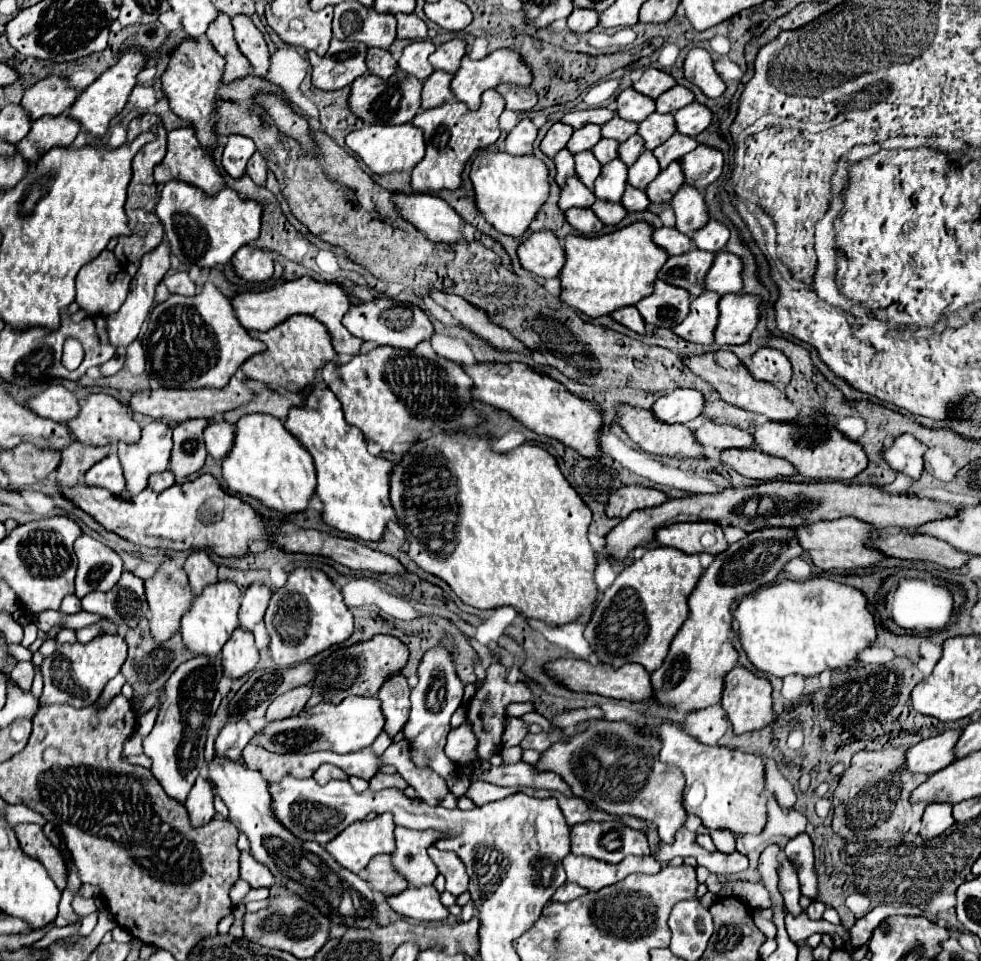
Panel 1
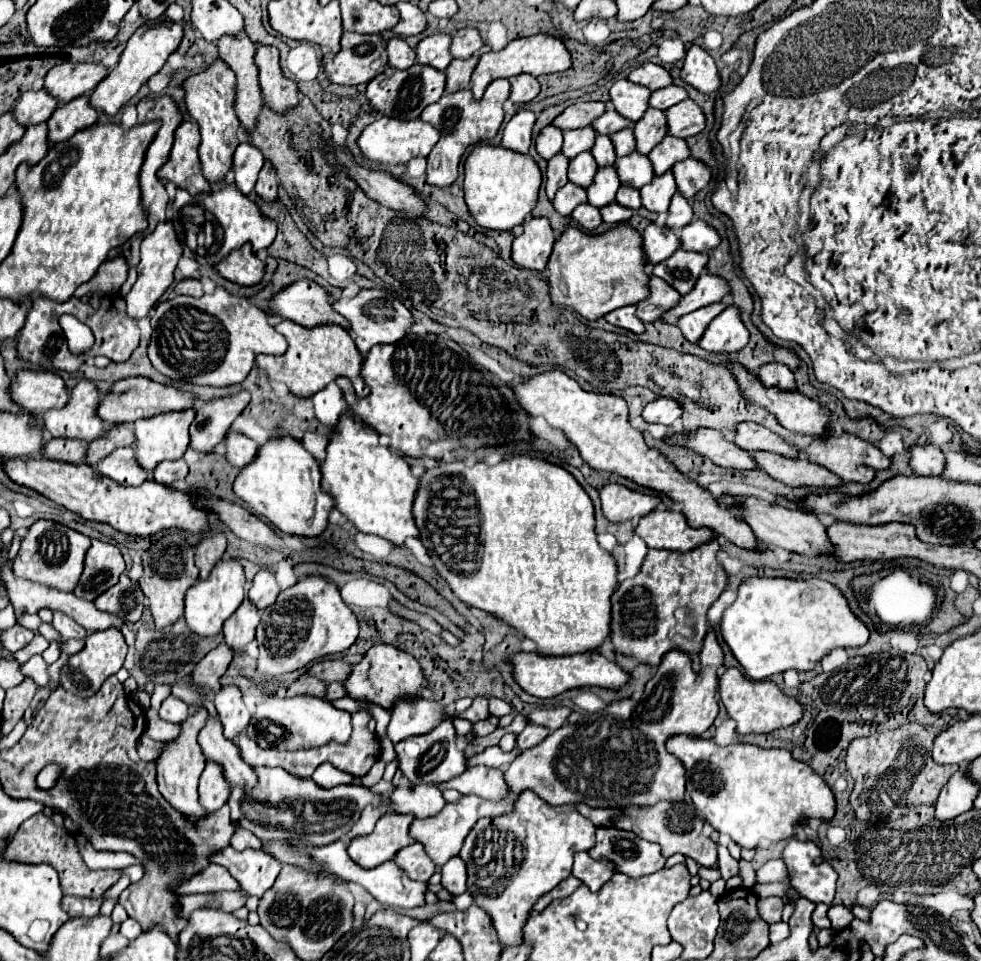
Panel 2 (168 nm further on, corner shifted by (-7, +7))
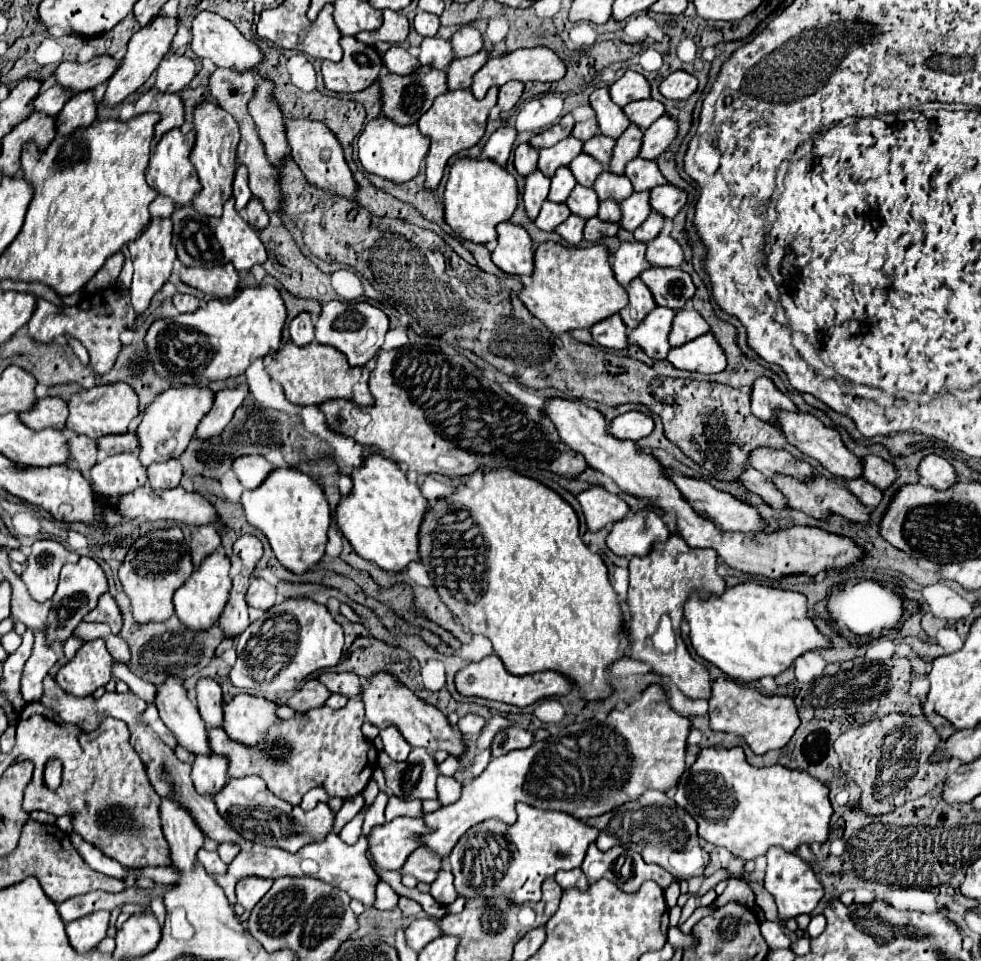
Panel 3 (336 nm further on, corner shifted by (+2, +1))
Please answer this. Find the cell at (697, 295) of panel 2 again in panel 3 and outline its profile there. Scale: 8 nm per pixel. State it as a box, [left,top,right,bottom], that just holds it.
[628,306,678,358]

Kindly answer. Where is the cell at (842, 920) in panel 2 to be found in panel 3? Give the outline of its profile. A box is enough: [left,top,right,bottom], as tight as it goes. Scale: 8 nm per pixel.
[806,914,826,938]

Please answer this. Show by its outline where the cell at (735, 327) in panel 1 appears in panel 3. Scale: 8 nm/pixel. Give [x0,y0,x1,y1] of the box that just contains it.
[668,332,726,374]

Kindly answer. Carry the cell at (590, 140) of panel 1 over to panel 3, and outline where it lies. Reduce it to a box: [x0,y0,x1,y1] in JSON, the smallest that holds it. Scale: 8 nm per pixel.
[538,136,582,176]

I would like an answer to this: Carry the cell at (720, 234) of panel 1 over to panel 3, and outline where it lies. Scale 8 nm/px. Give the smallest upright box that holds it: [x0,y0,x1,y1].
[646,236,684,268]

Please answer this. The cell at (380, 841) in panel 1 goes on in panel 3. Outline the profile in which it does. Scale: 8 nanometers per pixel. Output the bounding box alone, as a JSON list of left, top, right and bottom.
[368,816,426,870]

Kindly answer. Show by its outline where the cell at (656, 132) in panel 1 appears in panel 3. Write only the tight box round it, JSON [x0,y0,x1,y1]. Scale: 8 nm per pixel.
[608,124,644,174]

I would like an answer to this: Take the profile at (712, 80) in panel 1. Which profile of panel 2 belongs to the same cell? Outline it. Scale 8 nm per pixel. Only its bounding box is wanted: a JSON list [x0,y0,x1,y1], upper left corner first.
[681,46,721,94]

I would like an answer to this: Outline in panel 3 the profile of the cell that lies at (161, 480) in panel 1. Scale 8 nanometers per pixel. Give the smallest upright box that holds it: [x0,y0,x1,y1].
[148,460,182,490]

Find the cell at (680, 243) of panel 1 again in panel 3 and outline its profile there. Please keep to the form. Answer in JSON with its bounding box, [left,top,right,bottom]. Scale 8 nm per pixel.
[612,242,650,286]

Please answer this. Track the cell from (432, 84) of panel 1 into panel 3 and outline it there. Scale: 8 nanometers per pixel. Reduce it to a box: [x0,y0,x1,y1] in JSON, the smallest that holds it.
[446,50,488,90]

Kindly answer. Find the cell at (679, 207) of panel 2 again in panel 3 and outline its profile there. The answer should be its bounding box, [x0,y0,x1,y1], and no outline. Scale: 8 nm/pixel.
[634,212,666,242]

